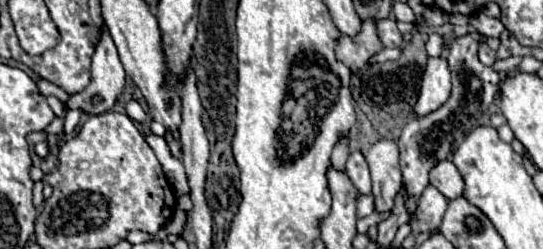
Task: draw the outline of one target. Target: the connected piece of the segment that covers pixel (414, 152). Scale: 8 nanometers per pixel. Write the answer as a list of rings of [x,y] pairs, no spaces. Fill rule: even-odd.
[[[466,34],[466,36],[458,36],[452,42],[452,48],[448,52],[448,64],[452,70],[452,94],[448,102],[426,116],[412,118],[402,130],[398,146],[400,146],[400,166],[402,166],[402,176],[404,176],[402,184],[412,194],[410,210],[416,208],[416,202],[422,190],[428,186],[430,168],[448,156],[456,138],[458,136],[464,138],[466,130],[472,128],[472,122],[480,122],[488,106],[494,102],[496,90],[502,78],[500,74],[496,74],[494,68],[484,66],[478,60],[478,40],[480,38],[482,38],[480,34]]]

